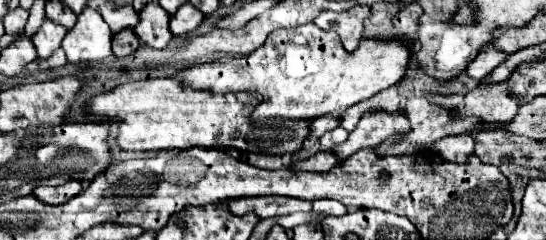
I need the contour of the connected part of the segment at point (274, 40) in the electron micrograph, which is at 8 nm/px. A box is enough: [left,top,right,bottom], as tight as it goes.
[174,24,410,122]

